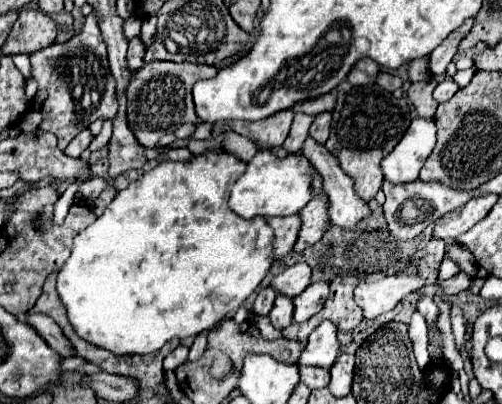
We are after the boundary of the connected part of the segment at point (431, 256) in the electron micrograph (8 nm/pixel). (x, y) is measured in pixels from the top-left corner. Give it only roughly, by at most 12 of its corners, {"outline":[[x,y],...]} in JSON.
{"outline":[[432,237],[400,273],[360,281],[354,299],[374,319],[434,283],[444,239]]}

